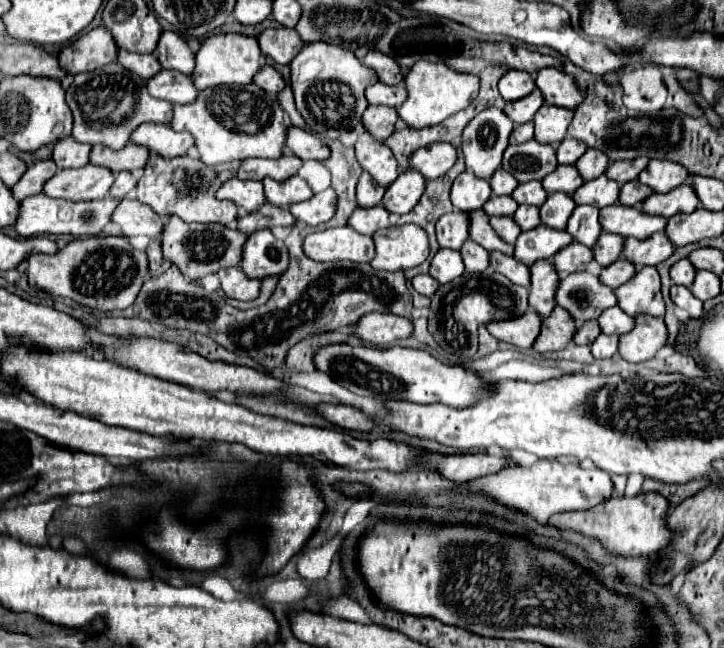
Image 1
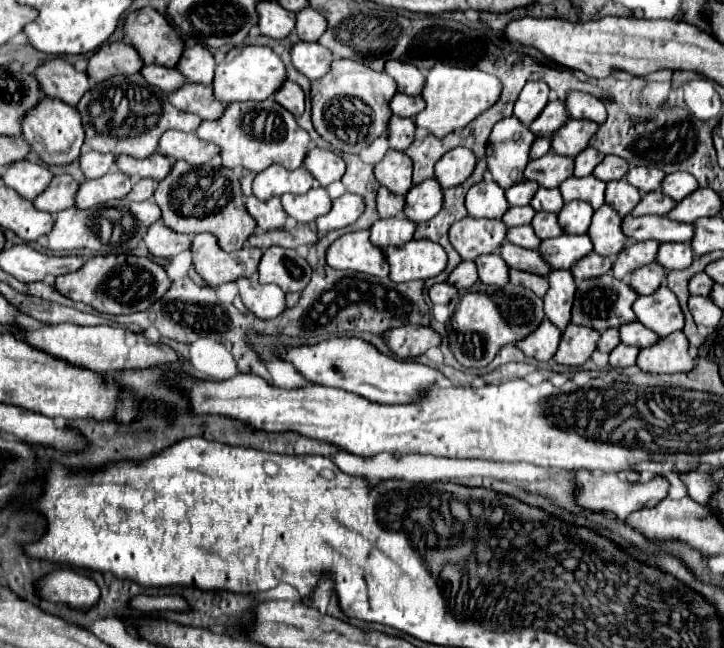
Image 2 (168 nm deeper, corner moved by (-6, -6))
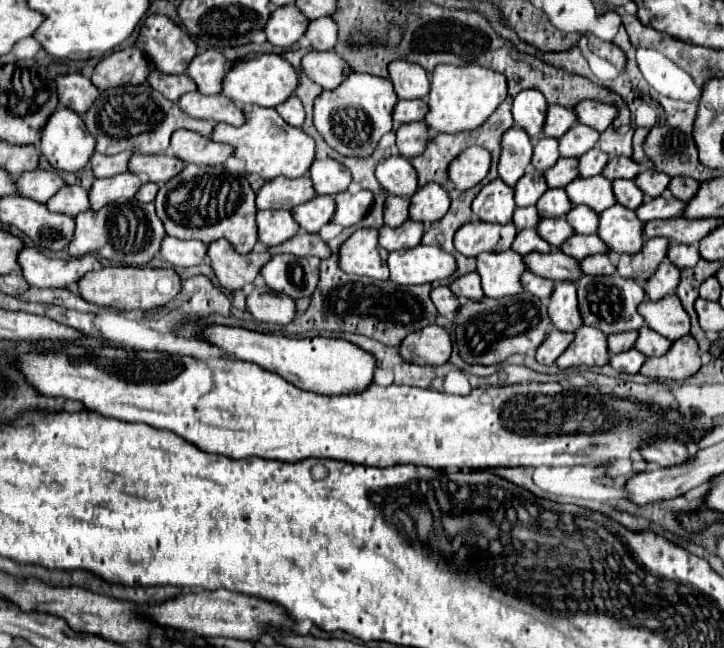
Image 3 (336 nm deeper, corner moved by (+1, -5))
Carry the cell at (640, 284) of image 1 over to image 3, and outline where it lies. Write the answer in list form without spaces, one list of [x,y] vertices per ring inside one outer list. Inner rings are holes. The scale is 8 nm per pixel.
[[[666,295],[666,299],[650,301],[644,299],[638,305],[638,313],[644,317],[646,325],[652,331],[658,331],[660,335],[666,335],[666,339],[676,341],[684,335],[688,335],[690,329],[690,317],[680,305],[676,295]]]

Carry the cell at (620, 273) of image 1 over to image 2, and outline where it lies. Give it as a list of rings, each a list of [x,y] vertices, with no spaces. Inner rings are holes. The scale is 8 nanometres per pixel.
[[[653,262],[653,264],[633,272],[629,282],[633,284],[633,288],[637,288],[639,294],[653,294],[663,284],[665,276],[667,276],[667,270],[661,264]]]

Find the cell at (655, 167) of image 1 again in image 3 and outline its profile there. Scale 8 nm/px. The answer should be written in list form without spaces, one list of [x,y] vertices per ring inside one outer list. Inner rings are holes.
[[[674,177],[674,179],[670,179],[668,191],[670,191],[676,199],[680,199],[680,201],[688,201],[688,199],[694,197],[694,193],[698,191],[698,187],[700,187],[700,183],[698,183],[696,179]]]

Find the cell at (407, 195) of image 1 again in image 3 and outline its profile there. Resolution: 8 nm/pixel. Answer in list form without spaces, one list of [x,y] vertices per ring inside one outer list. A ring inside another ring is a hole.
[[[428,183],[420,187],[414,197],[410,197],[410,219],[430,225],[436,219],[442,219],[450,207],[448,191],[438,183]]]

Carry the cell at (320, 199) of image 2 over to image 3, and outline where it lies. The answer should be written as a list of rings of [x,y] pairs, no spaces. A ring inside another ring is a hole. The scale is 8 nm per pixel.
[[[316,195],[310,203],[302,203],[290,211],[294,221],[308,233],[318,233],[322,225],[326,225],[334,215],[334,197]]]

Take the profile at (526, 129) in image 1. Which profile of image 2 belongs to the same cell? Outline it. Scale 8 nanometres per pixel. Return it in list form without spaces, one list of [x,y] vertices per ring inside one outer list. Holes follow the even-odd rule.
[[[541,136],[533,142],[533,148],[531,148],[531,158],[541,158],[545,156],[547,152],[551,150],[551,136]]]

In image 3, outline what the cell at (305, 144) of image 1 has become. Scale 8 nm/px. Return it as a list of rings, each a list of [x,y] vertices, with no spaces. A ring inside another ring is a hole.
[[[314,159],[314,163],[310,165],[310,179],[314,183],[314,191],[318,195],[336,195],[346,191],[348,183],[352,181],[350,171],[334,161],[334,159]]]

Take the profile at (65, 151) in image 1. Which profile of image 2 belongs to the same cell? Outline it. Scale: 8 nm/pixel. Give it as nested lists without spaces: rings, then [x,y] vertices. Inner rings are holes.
[[[83,152],[79,162],[85,178],[101,178],[115,168],[117,156],[113,154],[99,154],[99,152]]]

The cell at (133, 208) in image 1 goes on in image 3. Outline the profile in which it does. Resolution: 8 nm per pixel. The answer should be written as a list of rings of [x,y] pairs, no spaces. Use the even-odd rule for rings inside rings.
[[[166,235],[166,239],[162,239],[160,257],[174,267],[192,267],[202,263],[206,257],[206,245],[200,241],[184,241]]]

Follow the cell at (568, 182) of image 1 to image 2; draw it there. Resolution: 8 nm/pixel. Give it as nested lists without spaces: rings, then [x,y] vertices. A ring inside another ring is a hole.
[[[571,176],[569,180],[565,180],[565,184],[561,184],[559,190],[565,202],[583,200],[583,202],[589,202],[597,210],[605,204],[605,186],[607,184],[595,176],[587,176],[587,178]]]

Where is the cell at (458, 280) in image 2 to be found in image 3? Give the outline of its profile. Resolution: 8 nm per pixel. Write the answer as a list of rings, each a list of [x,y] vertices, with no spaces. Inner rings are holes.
[[[466,273],[458,279],[452,281],[450,289],[460,295],[460,297],[472,297],[472,299],[482,299],[482,287],[480,287],[480,277],[476,273]]]

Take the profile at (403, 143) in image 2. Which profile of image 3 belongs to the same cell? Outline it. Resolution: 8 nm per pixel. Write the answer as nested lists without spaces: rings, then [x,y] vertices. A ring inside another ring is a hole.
[[[424,121],[400,125],[396,131],[396,147],[400,155],[406,159],[420,155],[426,147],[426,141],[428,141],[428,127]]]

